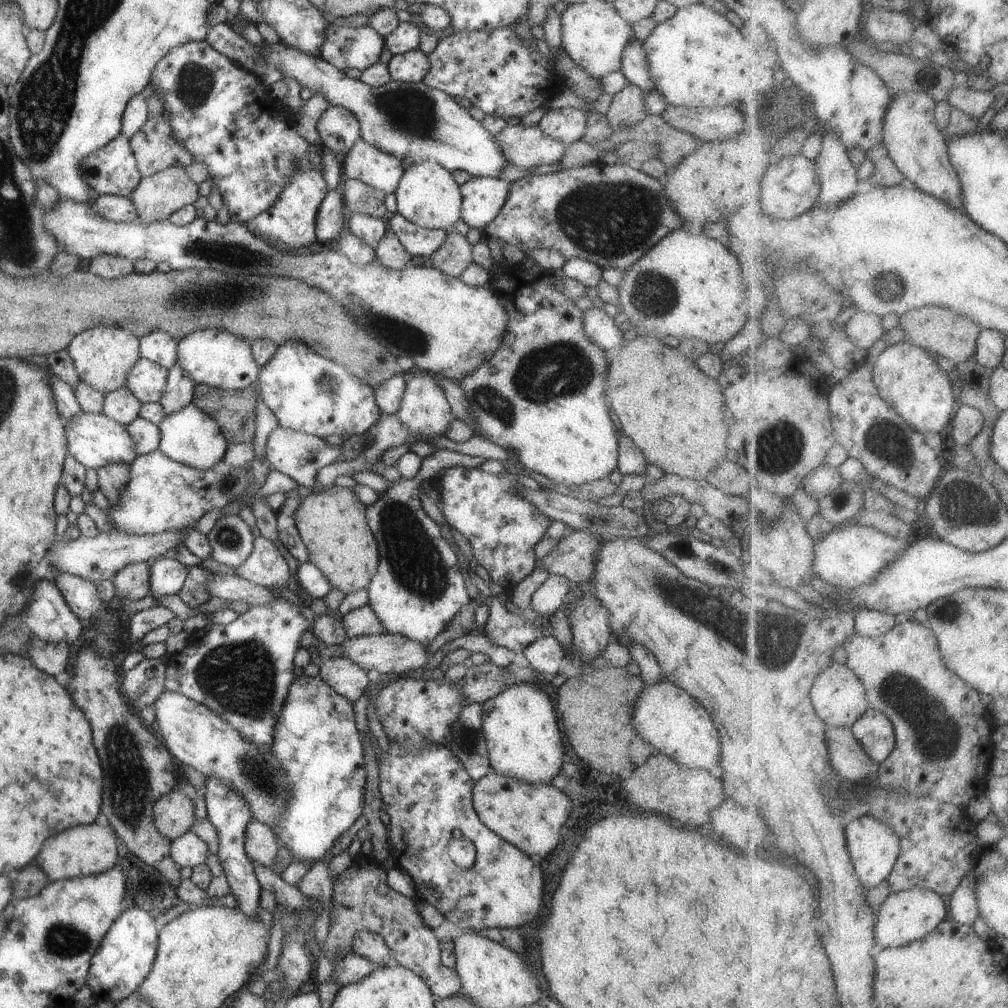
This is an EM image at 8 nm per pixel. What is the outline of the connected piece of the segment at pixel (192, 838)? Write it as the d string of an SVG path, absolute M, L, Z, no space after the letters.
M189 831L171 842L170 857L180 868L194 869L202 865L207 860L208 854L209 850L205 843Z

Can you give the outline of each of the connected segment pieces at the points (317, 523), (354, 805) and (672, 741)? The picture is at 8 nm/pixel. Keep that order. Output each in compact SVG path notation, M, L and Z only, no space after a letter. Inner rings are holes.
M333 485L302 500L294 516L297 532L309 553L309 562L344 595L366 590L377 574L379 553L368 527L366 510L352 489Z
M318 676L296 677L290 684L280 718L273 735L272 755L285 774L289 799L283 813L271 824L280 848L284 848L295 862L317 864L326 859L334 844L354 825L365 806L365 759L363 742L356 728L353 705L337 694Z
M666 680L653 686L645 686L644 692L640 696L640 702L633 708L632 725L643 740L648 740L653 748L664 752L671 760L687 768L718 772L718 770L710 770L710 768L718 766L718 762L720 762L720 734L714 728L708 712L692 696L688 696L682 688L676 687Z

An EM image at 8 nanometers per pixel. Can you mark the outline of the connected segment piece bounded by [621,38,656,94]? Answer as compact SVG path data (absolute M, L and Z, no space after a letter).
M633 38L626 46L622 56L621 71L624 77L642 93L646 94L656 90L649 76L647 55L642 41Z

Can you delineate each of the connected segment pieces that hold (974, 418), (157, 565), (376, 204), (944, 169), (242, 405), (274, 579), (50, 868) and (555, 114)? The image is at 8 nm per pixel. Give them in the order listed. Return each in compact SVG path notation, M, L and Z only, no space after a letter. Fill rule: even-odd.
M962 404L959 416L952 425L951 440L956 445L970 445L970 442L985 430L987 422L985 415L978 408Z
M172 559L154 560L151 562L151 578L149 581L154 597L178 595L185 587L187 573L190 567Z
M343 178L340 192L352 213L366 214L378 219L386 219L389 214L385 206L385 194L357 179Z
M911 93L896 96L888 112L885 143L897 166L906 174L908 181L921 190L940 198L958 211L966 211L963 182L951 160L950 144L946 142L937 124L936 100L927 93Z
M198 384L193 391L192 403L219 425L220 433L225 437L228 445L252 444L256 429L256 401L259 400L257 392L255 384L244 391L228 391Z
M254 538L250 556L238 565L236 576L260 587L280 587L293 581L294 564L266 538Z
M93 823L65 829L48 838L42 844L42 849L33 864L37 865L50 881L58 881L103 874L116 867L117 861L118 838L113 829Z
M571 103L565 108L548 110L537 127L549 138L570 146L582 139L587 123L587 112L582 111L577 104Z

